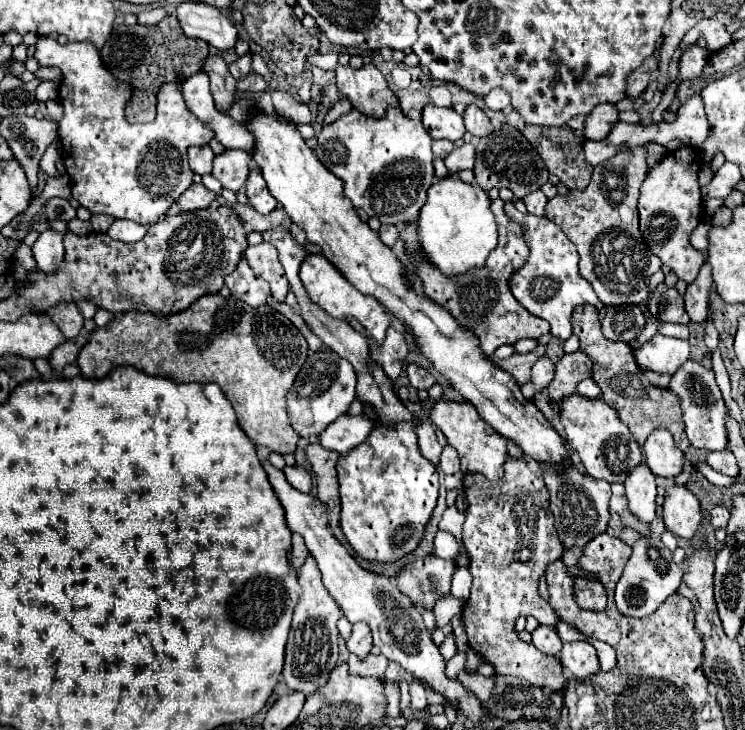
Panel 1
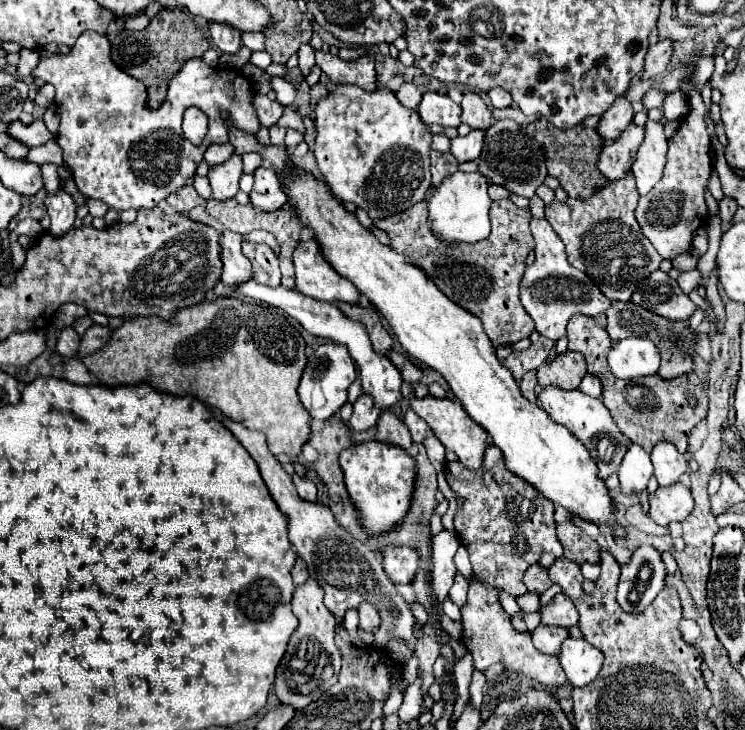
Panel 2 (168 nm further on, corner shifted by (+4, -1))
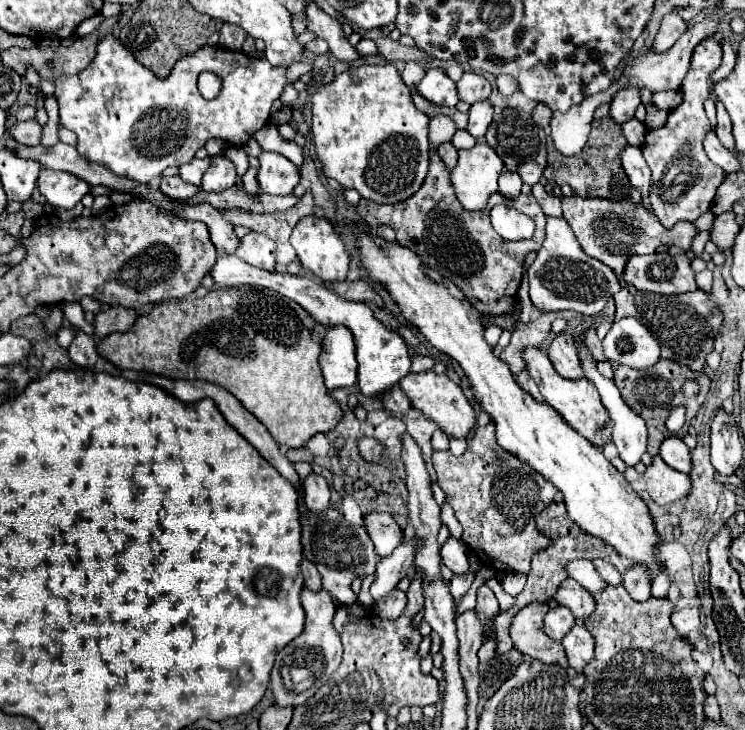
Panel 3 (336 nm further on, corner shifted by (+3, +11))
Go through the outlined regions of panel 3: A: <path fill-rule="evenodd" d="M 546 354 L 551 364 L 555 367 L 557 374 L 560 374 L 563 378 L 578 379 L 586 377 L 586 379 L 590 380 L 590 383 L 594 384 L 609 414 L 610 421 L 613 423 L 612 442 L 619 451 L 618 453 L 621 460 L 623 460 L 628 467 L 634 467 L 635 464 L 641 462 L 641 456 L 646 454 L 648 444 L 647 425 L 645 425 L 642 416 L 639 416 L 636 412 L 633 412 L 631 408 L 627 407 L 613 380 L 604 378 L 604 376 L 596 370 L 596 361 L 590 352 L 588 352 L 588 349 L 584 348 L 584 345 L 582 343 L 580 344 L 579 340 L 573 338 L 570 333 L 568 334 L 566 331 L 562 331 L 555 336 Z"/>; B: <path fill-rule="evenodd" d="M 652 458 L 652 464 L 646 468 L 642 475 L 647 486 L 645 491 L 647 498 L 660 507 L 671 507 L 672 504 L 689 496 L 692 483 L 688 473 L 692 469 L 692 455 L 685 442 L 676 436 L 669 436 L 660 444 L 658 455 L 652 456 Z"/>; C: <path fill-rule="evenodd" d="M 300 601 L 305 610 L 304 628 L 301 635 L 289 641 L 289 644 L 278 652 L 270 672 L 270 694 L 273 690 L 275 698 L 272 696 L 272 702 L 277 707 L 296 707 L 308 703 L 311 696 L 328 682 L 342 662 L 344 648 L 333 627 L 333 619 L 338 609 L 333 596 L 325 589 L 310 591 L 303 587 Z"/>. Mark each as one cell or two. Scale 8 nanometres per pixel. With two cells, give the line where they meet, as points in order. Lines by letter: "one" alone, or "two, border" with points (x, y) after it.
A: two, border (579, 343), (577, 355), (581, 362), (581, 370), (584, 376)
B: two, border (658, 454), (668, 465), (687, 474)
C: one

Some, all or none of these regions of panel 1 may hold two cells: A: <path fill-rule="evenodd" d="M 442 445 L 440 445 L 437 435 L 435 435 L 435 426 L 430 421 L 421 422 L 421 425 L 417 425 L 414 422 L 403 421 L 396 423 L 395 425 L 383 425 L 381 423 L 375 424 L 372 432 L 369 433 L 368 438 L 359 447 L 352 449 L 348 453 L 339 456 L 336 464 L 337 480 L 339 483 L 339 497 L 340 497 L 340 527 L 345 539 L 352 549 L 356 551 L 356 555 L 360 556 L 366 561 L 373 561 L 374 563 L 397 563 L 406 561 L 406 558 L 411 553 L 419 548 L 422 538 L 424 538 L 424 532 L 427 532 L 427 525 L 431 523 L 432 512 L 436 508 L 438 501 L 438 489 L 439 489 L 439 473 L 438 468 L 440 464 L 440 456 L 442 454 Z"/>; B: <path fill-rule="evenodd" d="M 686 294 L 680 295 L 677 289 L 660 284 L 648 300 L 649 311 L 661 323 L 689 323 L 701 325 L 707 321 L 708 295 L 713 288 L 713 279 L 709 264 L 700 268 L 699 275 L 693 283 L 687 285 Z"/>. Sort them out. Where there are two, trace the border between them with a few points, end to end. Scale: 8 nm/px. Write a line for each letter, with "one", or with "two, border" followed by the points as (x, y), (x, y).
A: two, border (417, 425), (416, 435), (419, 451), (437, 467)
B: two, border (683, 295), (683, 306), (691, 321)

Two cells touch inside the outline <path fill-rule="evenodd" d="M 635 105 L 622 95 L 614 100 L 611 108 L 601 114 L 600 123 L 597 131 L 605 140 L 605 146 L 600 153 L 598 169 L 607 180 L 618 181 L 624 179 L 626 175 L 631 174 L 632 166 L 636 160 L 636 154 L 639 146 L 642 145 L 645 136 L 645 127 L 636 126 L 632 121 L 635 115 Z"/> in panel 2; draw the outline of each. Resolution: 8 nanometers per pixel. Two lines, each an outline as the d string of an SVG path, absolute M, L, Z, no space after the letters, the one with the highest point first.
M622 95L614 100L611 108L601 114L600 123L598 123L597 131L607 143L612 143L624 133L624 130L633 123L632 118L635 115L635 105Z
M631 123L618 139L605 143L598 161L598 169L607 180L618 181L631 174L639 146L645 136L645 127Z

